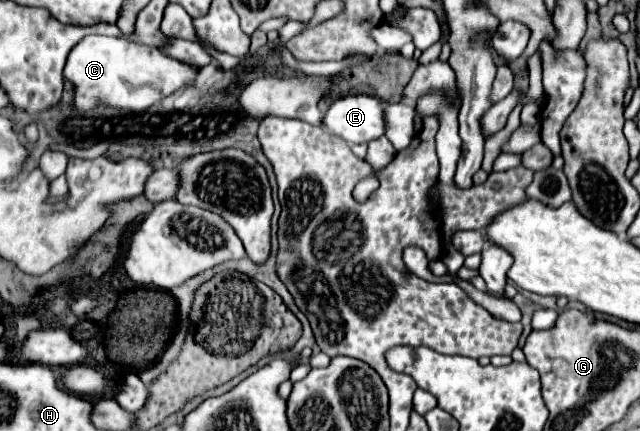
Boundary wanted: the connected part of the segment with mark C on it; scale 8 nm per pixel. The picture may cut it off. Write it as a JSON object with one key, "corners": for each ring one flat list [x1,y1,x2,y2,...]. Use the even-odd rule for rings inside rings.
{"corners":[[88,35,70,51,64,67,64,77,76,89,74,107,80,113,94,111,98,105,116,111,140,113,160,103,164,97,188,89,196,81,198,71,200,67,196,65,182,63,162,53,158,47,136,43,124,35,122,37]]}

